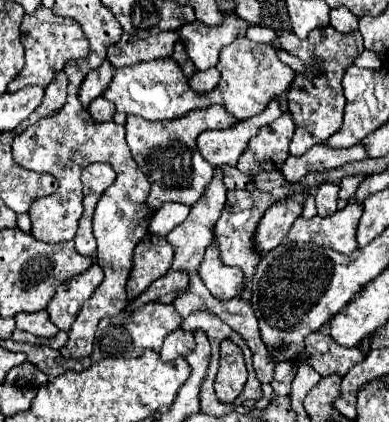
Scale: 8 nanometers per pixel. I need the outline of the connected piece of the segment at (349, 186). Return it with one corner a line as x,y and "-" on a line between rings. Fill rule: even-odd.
357,174
357,176
345,176
345,178
341,180
341,184
339,184
339,188
341,188
339,198
341,198
341,200
349,200
349,198
355,194
357,186
363,182
363,178
365,178
365,174

